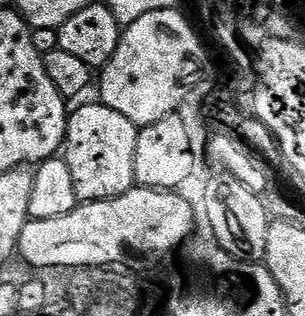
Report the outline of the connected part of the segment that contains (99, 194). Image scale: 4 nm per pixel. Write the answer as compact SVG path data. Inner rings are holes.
M99 102L84 104L69 115L62 158L70 166L77 201L113 200L133 188L137 131L138 126L130 118L122 118L118 110L110 110Z

